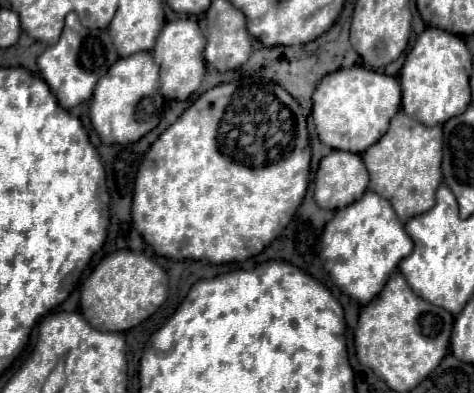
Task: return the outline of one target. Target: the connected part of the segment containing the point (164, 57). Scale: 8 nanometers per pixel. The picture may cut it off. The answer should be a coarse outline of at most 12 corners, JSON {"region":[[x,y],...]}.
{"region":[[194,19],[166,23],[152,51],[160,93],[188,99],[204,79]]}

